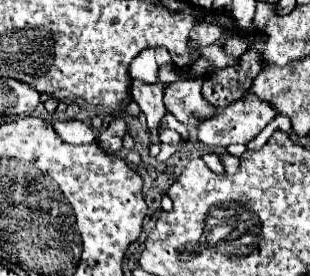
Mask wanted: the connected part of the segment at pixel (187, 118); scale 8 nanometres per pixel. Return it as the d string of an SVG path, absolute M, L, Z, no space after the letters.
M181 76L177 82L165 86L163 90L163 104L167 112L171 112L179 122L183 122L189 128L197 128L205 118L211 118L217 112L201 96L203 82L205 80Z

